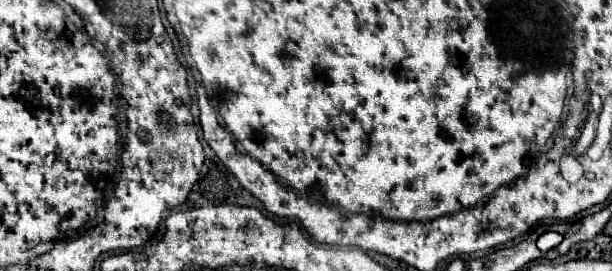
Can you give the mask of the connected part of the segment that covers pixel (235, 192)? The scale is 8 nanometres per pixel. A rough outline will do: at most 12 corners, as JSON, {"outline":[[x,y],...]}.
{"outline":[[208,153],[188,203],[258,205]]}

